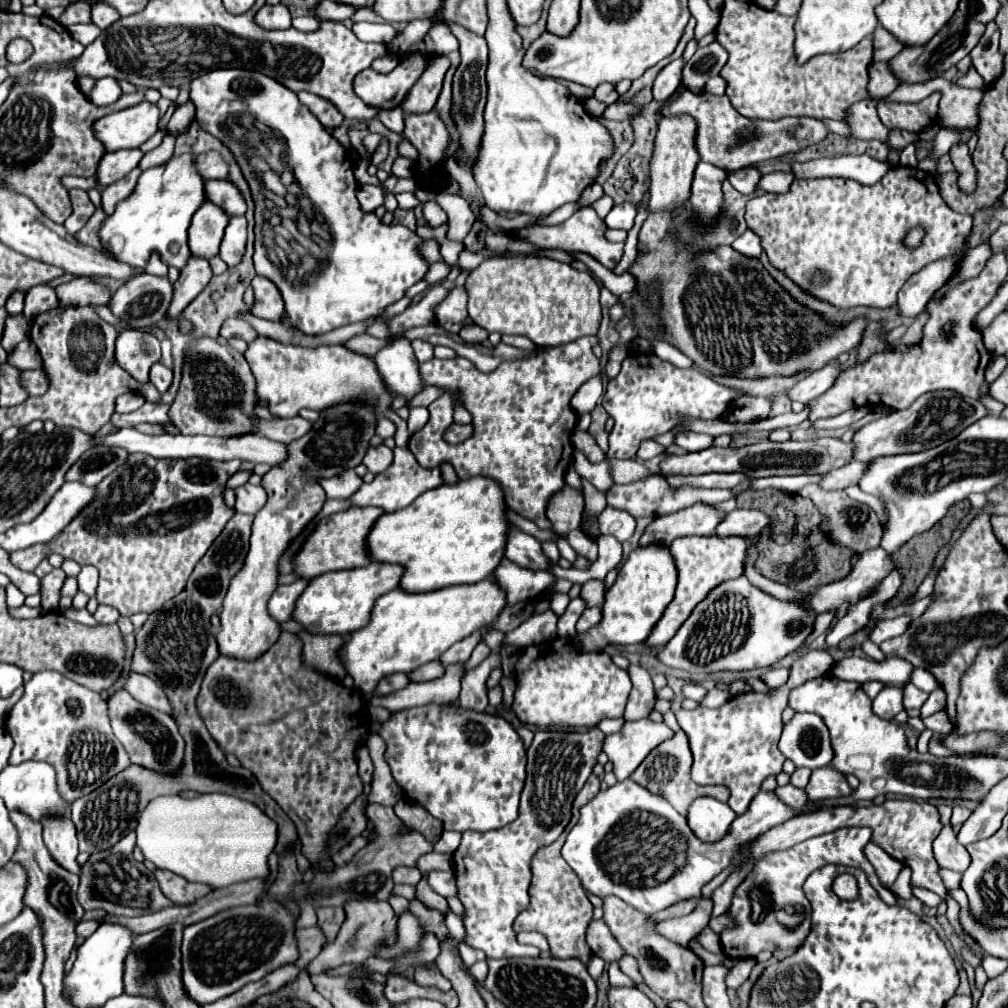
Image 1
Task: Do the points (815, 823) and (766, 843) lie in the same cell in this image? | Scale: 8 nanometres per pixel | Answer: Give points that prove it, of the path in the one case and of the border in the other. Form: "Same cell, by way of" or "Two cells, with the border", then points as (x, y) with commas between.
Same cell, by way of (793, 827)

